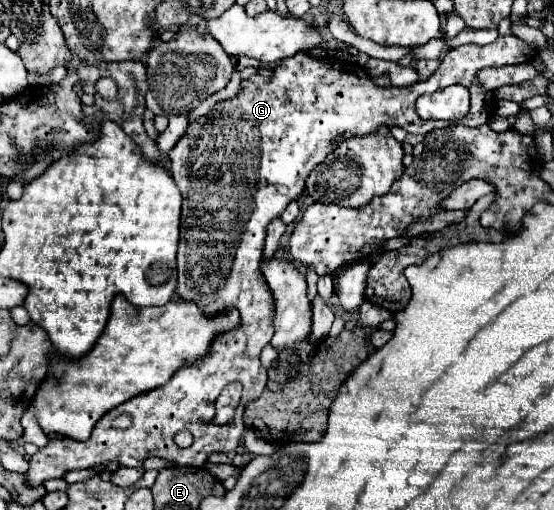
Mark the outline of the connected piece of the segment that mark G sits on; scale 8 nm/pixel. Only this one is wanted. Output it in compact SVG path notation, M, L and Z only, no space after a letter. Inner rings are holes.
M499 36L495 42L477 46L465 44L453 48L441 62L441 66L423 82L417 82L407 88L395 86L375 86L365 68L355 62L341 62L333 58L315 60L307 54L295 54L277 62L273 66L273 74L269 78L251 76L241 82L239 94L223 104L217 104L207 116L197 118L189 124L183 138L169 152L171 158L171 176L183 194L183 214L181 214L181 240L177 252L177 268L179 268L179 288L177 294L185 300L195 300L207 314L217 314L225 308L237 308L241 312L241 326L231 330L229 334L221 334L213 344L205 358L197 360L191 366L183 366L171 382L149 390L147 394L139 394L139 398L131 398L117 410L111 410L101 418L89 440L73 440L73 438L51 438L47 446L39 448L31 460L29 470L25 472L27 486L41 486L45 480L63 478L63 474L81 468L95 468L105 462L119 462L121 466L143 466L143 462L151 456L159 456L169 460L173 466L189 466L201 468L209 454L213 452L229 452L241 444L245 434L243 410L245 402L259 398L267 384L267 370L259 362L259 354L263 346L267 346L273 338L273 296L269 286L261 274L261 258L263 258L263 242L267 234L267 226L271 220L279 218L289 202L299 200L305 192L305 180L309 172L325 160L325 156L333 150L333 146L349 136L365 136L375 132L379 126L401 126L409 134L427 134L435 128L443 128L445 122L421 120L415 112L415 98L423 94L431 94L439 88L451 84L463 84L471 92L471 110L463 118L463 126L483 126L493 116L493 94L483 90L477 82L477 72L487 66L503 66L503 64L521 64L533 60L533 50L515 36ZM231 384L243 384L243 396L237 408L237 416L227 426L215 426L215 398L221 390ZM179 430L189 430L193 434L193 444L189 448L179 448L175 444L175 434Z

